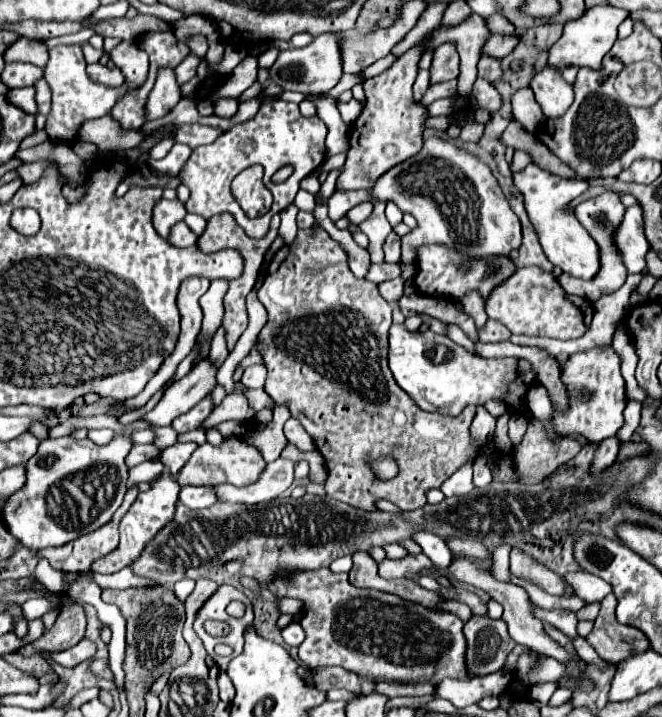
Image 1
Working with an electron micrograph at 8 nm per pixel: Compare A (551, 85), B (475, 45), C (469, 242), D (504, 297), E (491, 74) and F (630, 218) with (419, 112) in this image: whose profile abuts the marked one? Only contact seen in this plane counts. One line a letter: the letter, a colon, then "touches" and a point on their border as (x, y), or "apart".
A: apart
B: touches (429, 40)
C: touches (383, 173)
D: apart
E: apart
F: apart

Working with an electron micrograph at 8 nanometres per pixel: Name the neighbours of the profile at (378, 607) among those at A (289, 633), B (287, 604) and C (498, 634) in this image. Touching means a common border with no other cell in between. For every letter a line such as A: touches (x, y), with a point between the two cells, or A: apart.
A: touches (304, 633)
B: touches (296, 598)
C: touches (466, 650)

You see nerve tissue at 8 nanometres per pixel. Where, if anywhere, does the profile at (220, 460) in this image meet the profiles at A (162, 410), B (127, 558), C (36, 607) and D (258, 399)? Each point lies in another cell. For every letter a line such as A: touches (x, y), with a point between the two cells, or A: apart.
A: apart
B: touches (177, 482)
C: apart
D: apart

